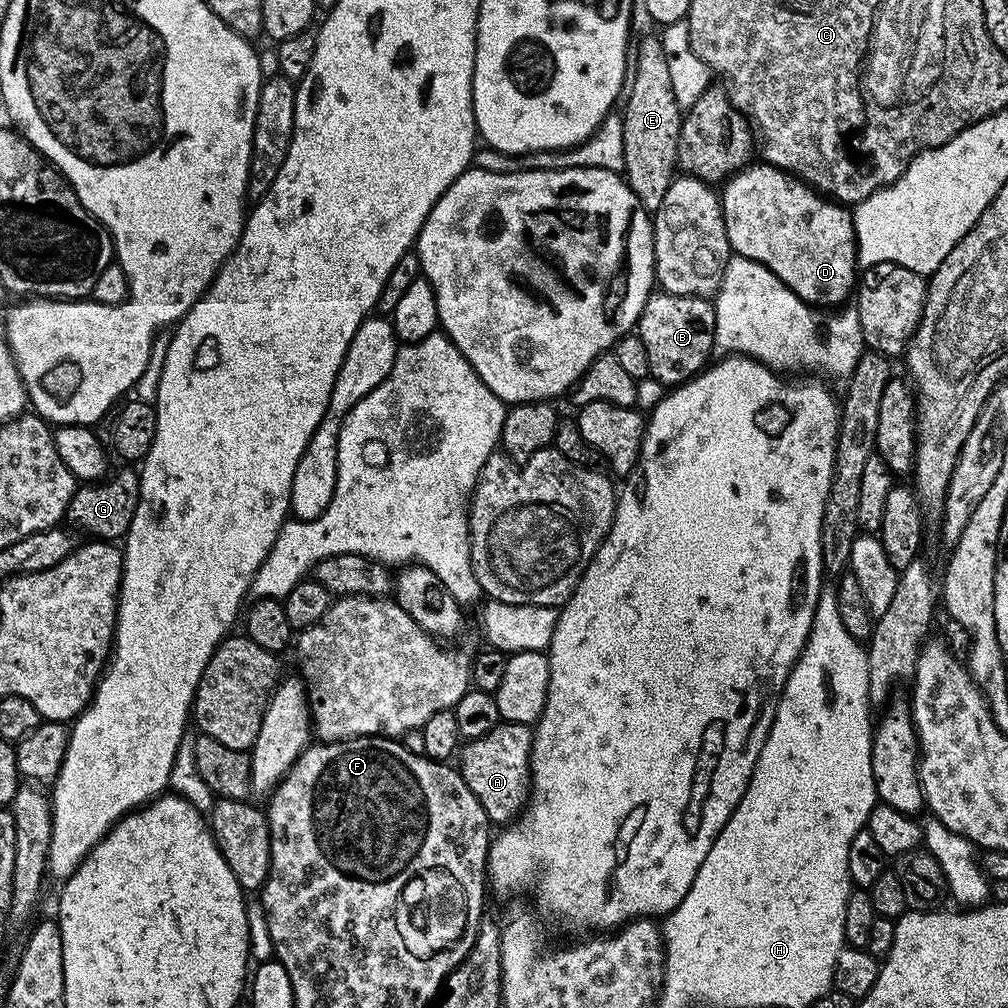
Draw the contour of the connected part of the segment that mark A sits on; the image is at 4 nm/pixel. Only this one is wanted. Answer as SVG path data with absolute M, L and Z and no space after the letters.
M500 722L489 733L469 740L459 749L458 771L470 786L474 798L482 802L493 825L507 826L524 811L530 795L530 769L532 766L533 725Z

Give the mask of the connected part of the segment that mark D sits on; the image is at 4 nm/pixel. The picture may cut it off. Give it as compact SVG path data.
M767 162L756 163L733 173L723 183L720 192L729 249L735 255L765 264L785 286L794 290L794 294L808 304L824 310L843 305L847 301L844 299L853 295L858 280L858 253L852 212L845 205L824 197L792 173Z

